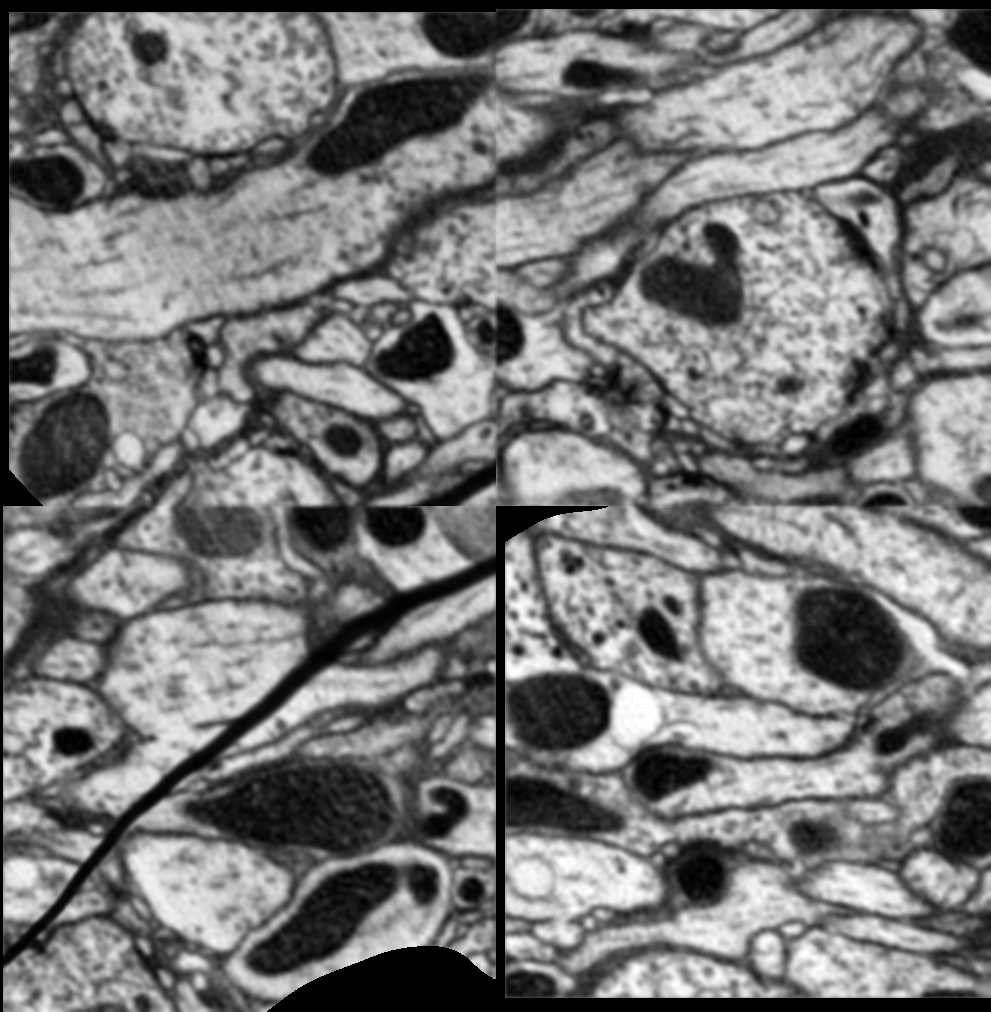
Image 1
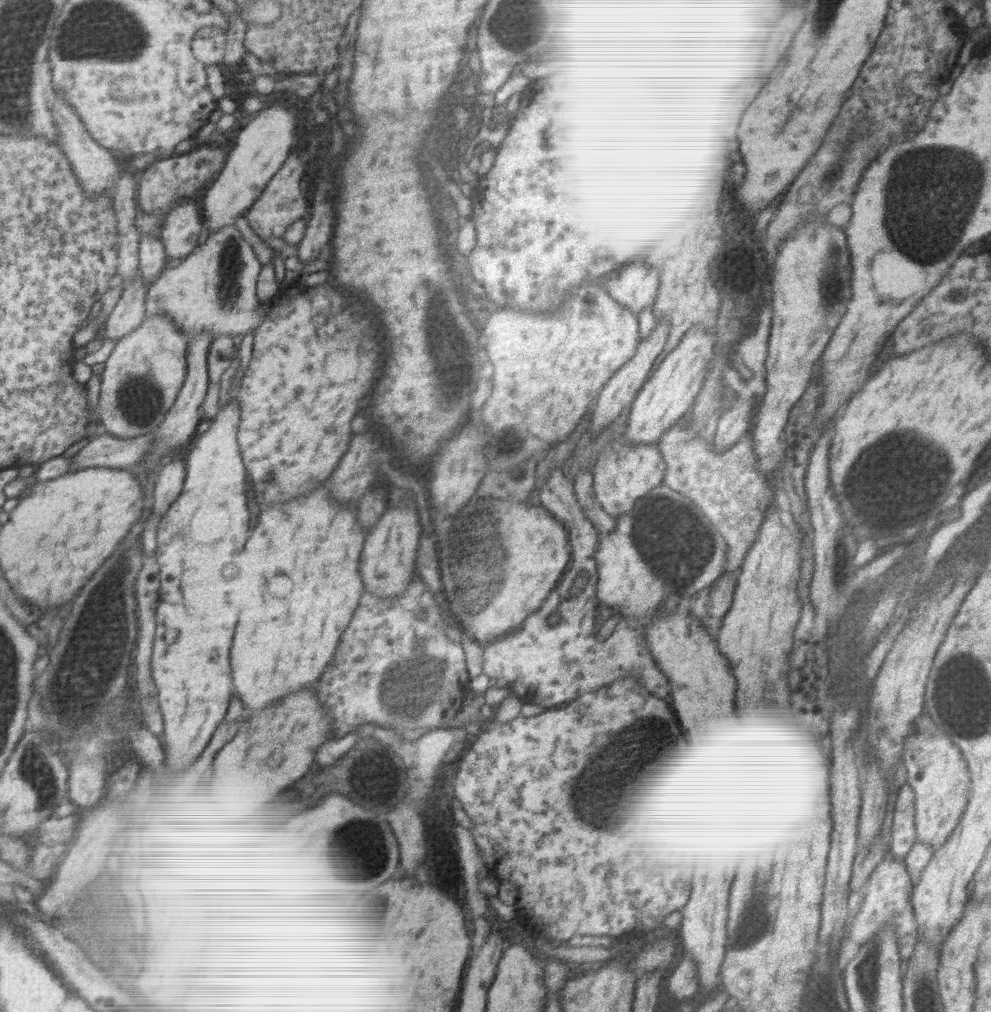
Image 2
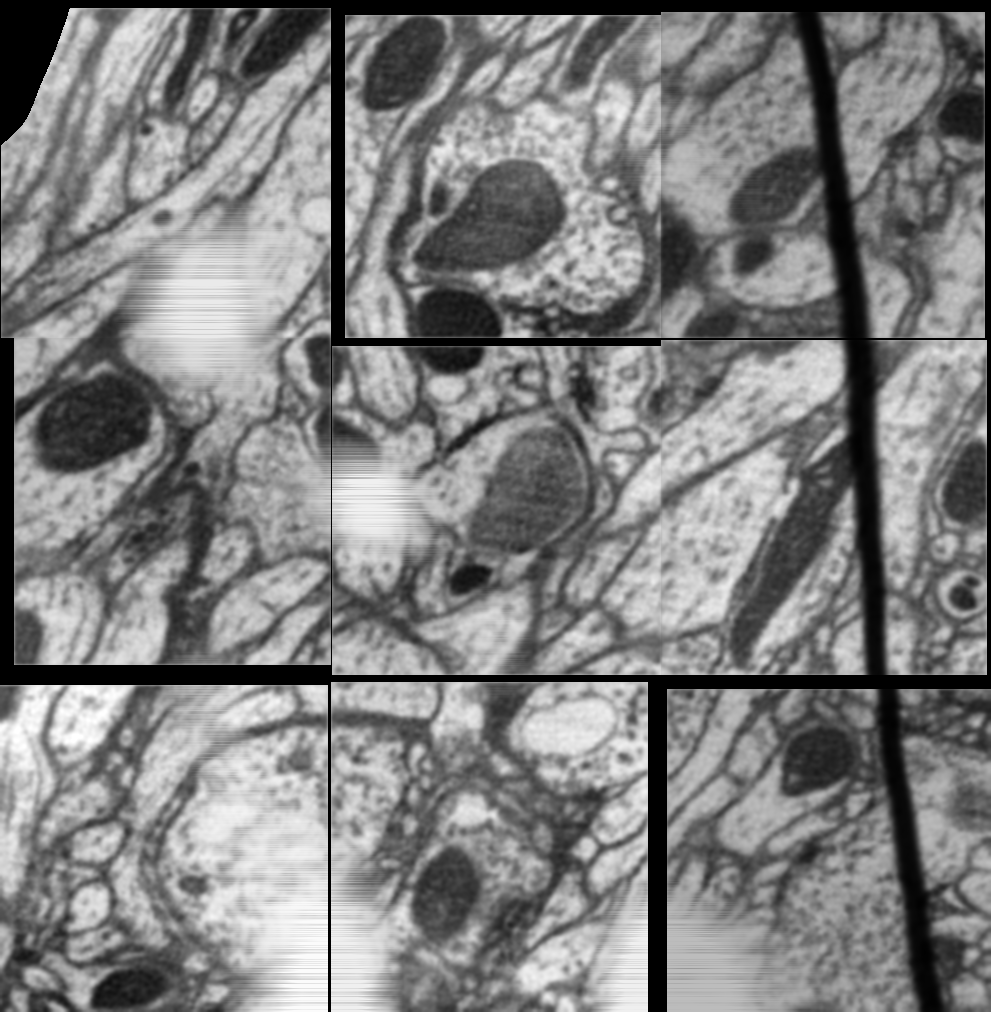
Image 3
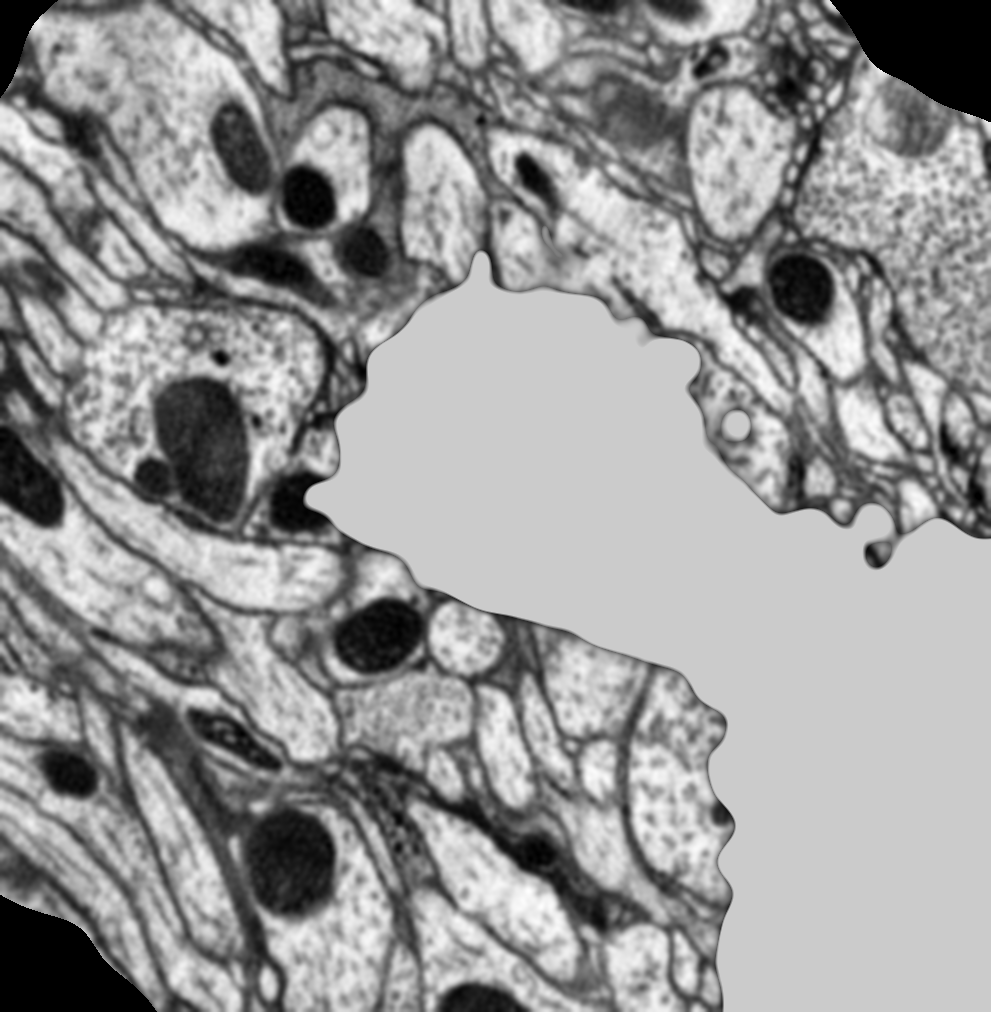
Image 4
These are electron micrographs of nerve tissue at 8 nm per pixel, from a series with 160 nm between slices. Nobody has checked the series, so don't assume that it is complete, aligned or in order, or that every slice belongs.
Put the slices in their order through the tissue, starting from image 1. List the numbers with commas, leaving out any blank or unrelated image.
1, 2, 4, 3

